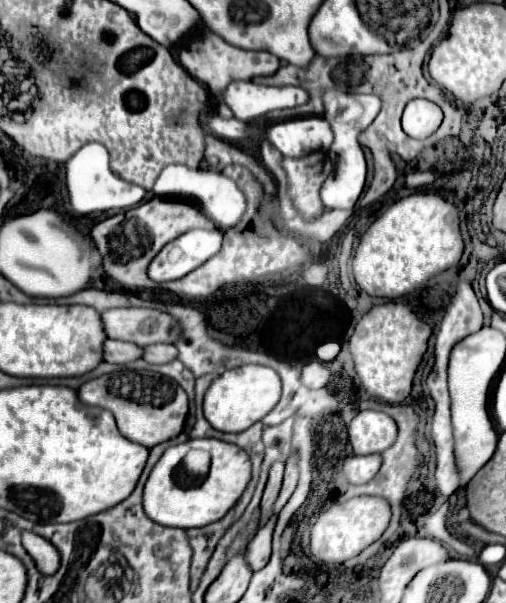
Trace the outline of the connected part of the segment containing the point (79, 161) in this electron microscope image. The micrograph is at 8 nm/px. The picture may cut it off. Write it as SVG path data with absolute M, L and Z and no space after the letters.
M88 143L78 153L74 153L64 167L66 167L66 189L68 189L70 205L80 215L94 211L108 211L108 209L130 209L138 205L146 195L142 187L128 183L110 171L108 151L100 143Z

